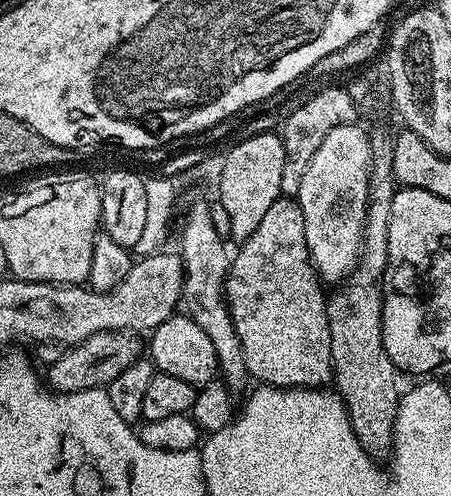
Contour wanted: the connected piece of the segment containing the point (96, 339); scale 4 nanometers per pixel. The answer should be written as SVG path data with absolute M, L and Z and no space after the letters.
M99 331L88 337L86 341L61 350L64 352L48 367L48 379L46 375L47 386L62 395L78 393L95 387L107 388L108 384L114 381L114 377L118 377L118 373L122 373L122 369L126 369L133 361L141 358L142 343L139 343L136 339L139 338L131 331Z

